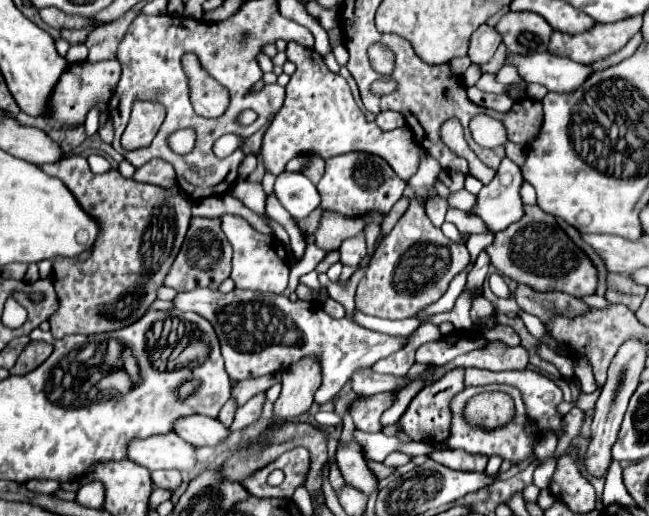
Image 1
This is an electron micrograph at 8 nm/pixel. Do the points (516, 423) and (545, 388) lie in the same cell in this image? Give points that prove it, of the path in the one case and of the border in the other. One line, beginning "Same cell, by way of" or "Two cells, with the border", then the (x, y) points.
Two cells, with the border (477, 386), (505, 384), (516, 387), (523, 398), (526, 418), (528, 422), (532, 423), (532, 426), (536, 427), (536, 434), (539, 435)

